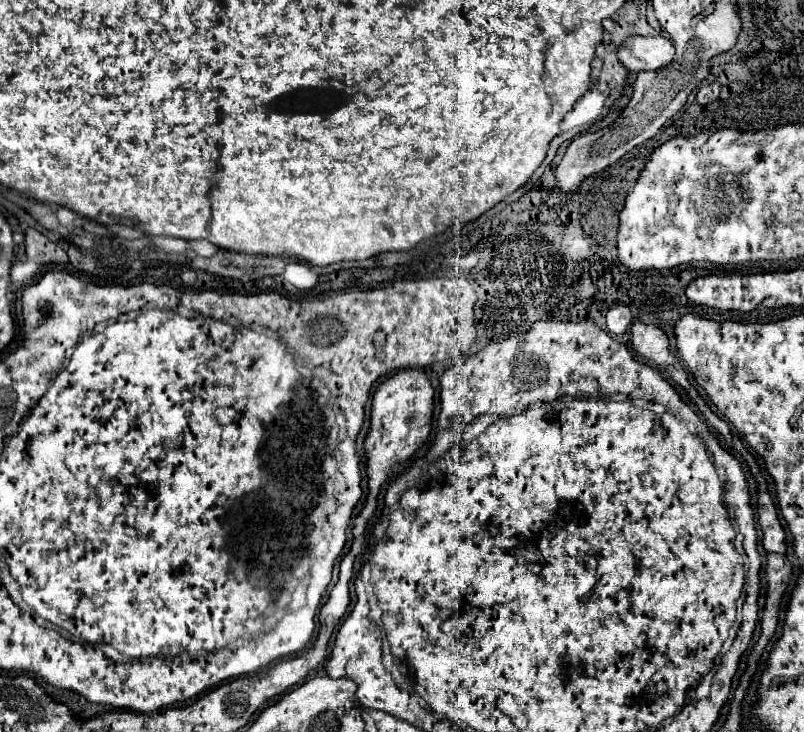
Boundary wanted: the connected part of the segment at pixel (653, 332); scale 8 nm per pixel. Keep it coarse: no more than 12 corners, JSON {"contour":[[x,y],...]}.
{"contour":[[635,322],[633,350],[667,372],[689,396],[699,392],[689,384],[679,358],[669,352],[661,328]]}

